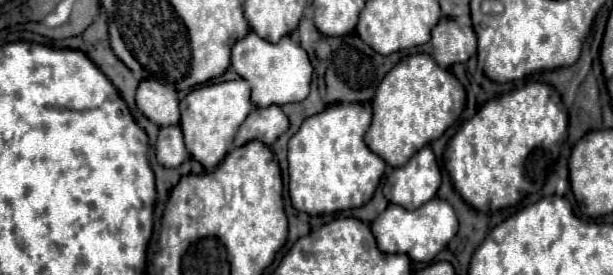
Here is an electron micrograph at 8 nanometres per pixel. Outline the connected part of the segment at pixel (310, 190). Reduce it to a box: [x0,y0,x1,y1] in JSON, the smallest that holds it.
[287,104,385,216]

